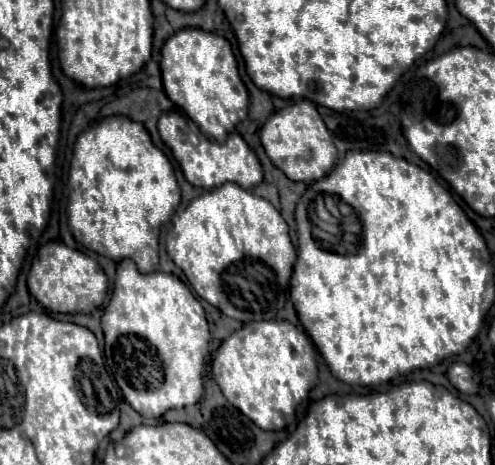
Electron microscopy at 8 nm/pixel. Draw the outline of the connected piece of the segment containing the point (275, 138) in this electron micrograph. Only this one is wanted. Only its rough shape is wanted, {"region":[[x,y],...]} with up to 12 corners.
{"region":[[312,101],[272,113],[260,139],[292,181],[334,167],[336,147]]}

